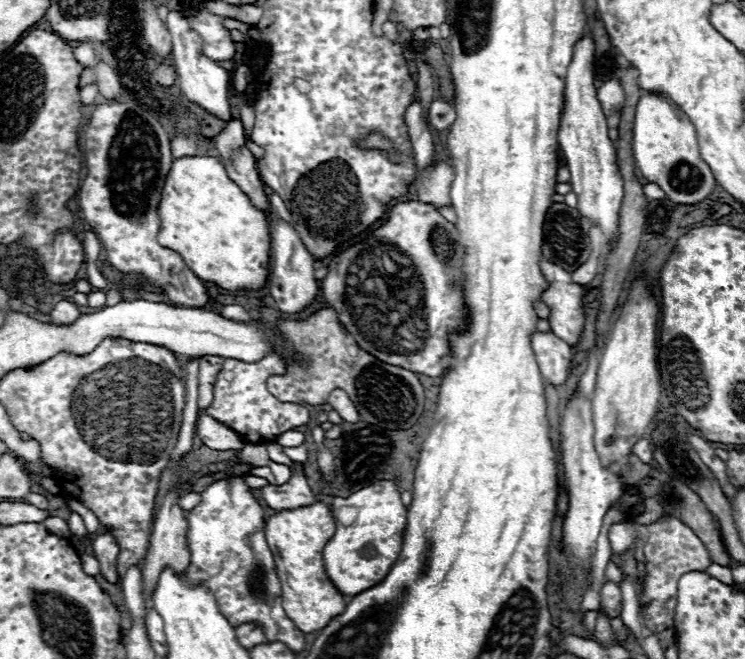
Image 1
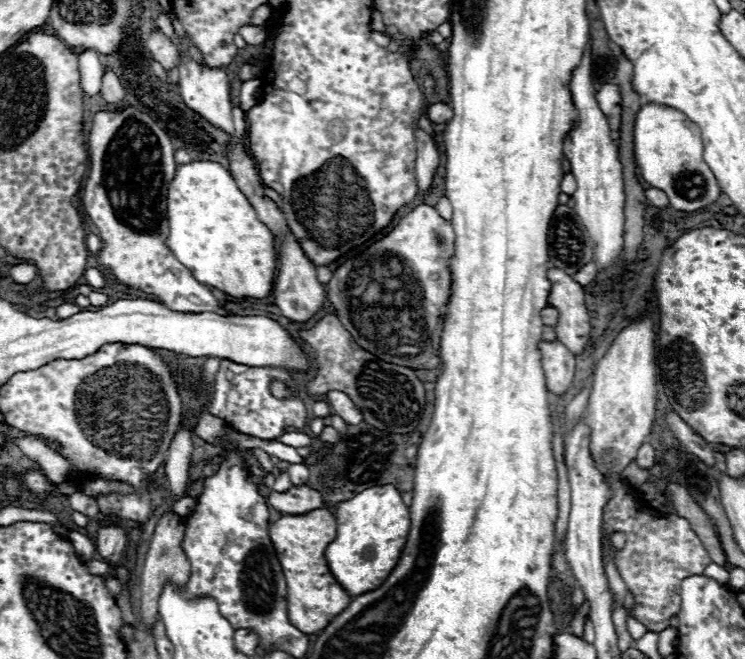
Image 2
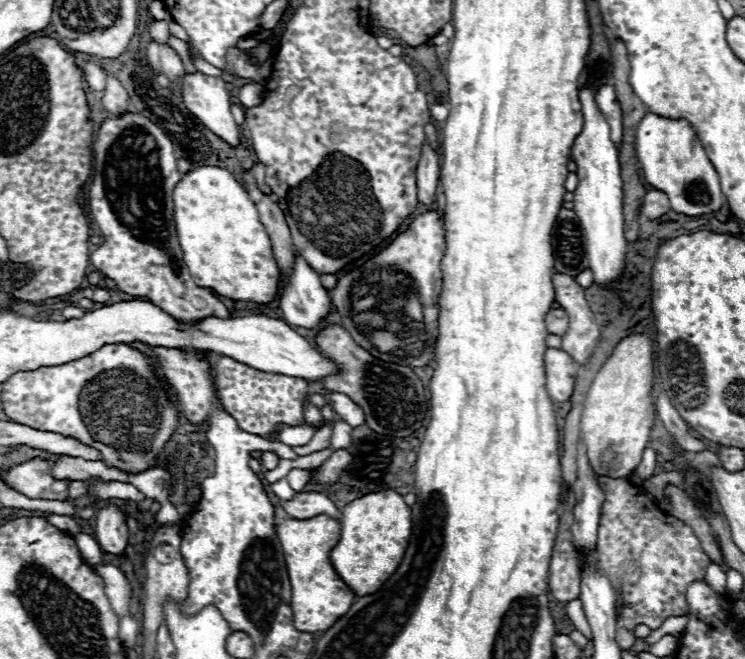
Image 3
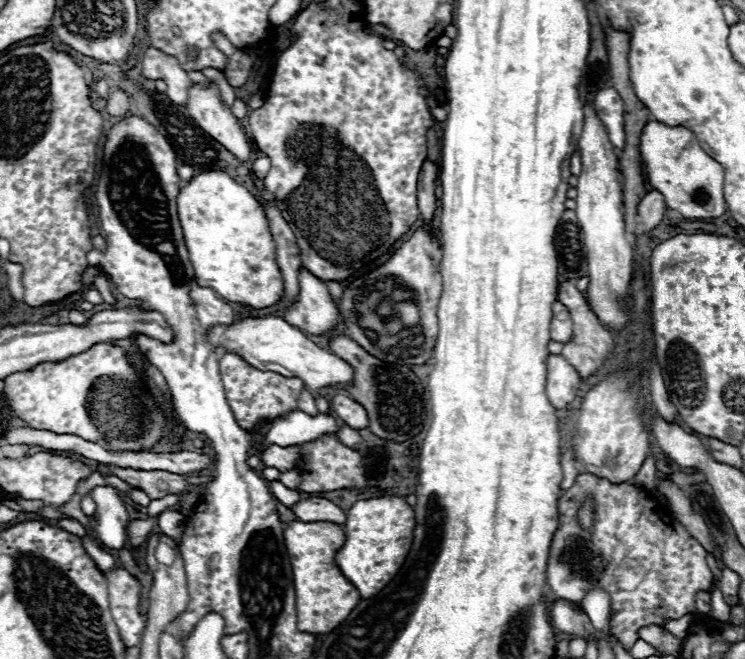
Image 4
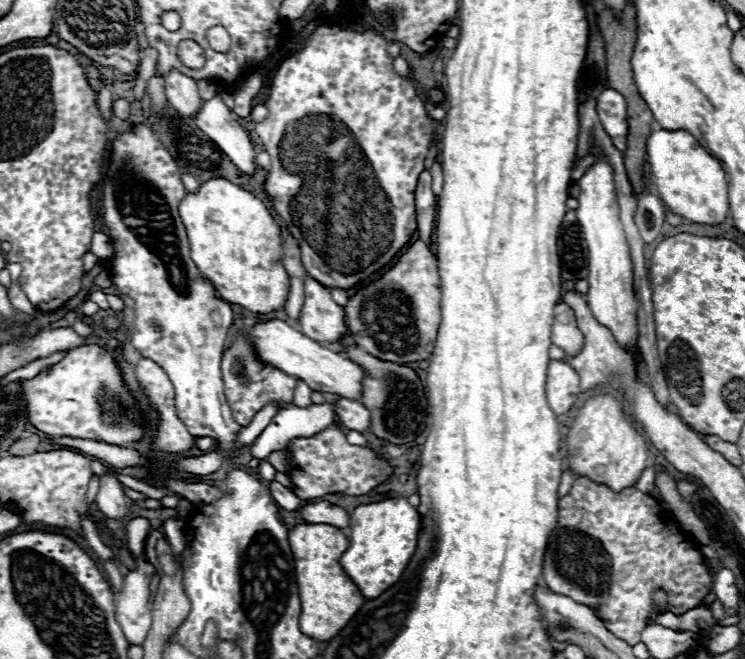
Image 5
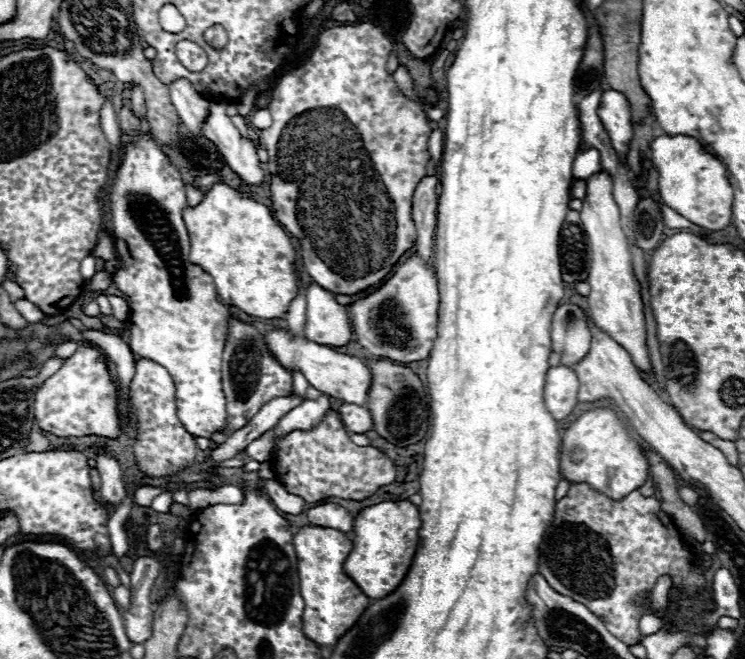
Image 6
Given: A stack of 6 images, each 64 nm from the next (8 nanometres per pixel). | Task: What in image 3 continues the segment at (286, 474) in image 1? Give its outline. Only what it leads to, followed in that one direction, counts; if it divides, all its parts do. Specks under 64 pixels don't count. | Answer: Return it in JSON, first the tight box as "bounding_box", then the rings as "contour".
{"bounding_box":[272,478,294,500],"contour":[[[286,478],[274,482],[274,484],[272,484],[272,492],[274,492],[278,498],[284,498],[284,500],[288,500],[290,496],[294,496],[294,490],[288,486]]]}

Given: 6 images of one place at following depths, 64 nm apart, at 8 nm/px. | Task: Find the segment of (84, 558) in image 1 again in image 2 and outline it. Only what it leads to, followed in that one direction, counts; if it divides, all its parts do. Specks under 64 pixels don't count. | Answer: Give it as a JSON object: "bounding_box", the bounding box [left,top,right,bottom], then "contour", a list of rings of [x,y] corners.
{"bounding_box":[84,560,108,576],"contour":[[[86,560],[84,562],[86,564],[86,568],[88,568],[88,572],[90,574],[94,574],[94,576],[108,576],[108,566],[104,564],[104,562],[100,562],[100,560]]]}

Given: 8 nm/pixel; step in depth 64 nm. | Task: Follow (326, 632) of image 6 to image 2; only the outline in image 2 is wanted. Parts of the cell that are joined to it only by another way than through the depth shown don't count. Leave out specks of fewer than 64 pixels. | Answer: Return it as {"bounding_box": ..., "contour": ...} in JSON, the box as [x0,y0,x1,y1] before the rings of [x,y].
{"bounding_box":[268,508,350,634],"contour":[[[316,508],[306,514],[284,514],[268,526],[268,536],[286,578],[286,608],[290,622],[306,634],[326,628],[326,624],[350,604],[350,594],[334,580],[324,558],[326,546],[336,538],[334,514],[328,508]]]}

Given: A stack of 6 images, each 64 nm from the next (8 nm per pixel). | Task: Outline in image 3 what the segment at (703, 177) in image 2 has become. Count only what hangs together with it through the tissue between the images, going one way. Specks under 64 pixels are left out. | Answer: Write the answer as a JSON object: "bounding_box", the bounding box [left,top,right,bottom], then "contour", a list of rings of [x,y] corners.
{"bounding_box":[636,112,724,216],"contour":[[[646,112],[636,128],[636,156],[646,182],[668,196],[674,212],[698,216],[714,212],[722,206],[724,194],[720,190],[720,178],[714,172],[714,166],[710,164],[694,126],[684,118],[672,120]]]}

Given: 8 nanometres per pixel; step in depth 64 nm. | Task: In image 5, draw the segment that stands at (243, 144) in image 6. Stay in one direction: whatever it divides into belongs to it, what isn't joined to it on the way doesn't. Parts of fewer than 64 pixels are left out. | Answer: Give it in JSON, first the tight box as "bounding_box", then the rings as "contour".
{"bounding_box":[194,96,256,174],"contour":[[[220,96],[202,100],[198,112],[194,114],[194,122],[210,140],[214,140],[222,148],[222,152],[228,154],[228,158],[236,164],[238,170],[246,174],[256,172],[254,164],[256,154],[250,136],[232,118],[232,112],[228,110]]]}

